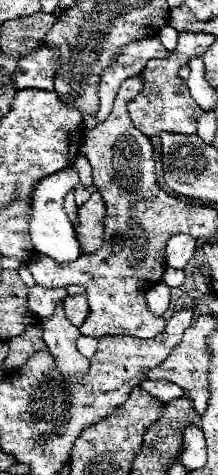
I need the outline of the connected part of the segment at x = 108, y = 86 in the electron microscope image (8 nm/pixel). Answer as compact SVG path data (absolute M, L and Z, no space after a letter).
M143 37L139 41L127 43L117 55L117 59L101 75L101 85L99 85L101 105L97 111L97 121L101 123L111 113L115 93L125 79L139 75L149 59L167 57L167 53L169 51L165 51L159 37Z

